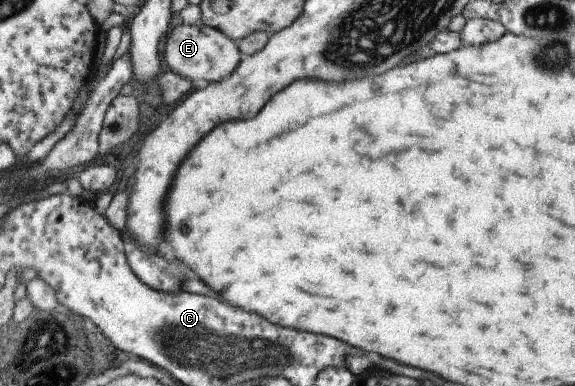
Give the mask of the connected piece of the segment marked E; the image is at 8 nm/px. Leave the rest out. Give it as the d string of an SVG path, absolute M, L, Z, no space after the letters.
M177 24L166 37L160 58L165 69L175 73L189 82L205 80L205 82L220 81L227 78L240 59L236 42L228 39L216 28L201 24Z

